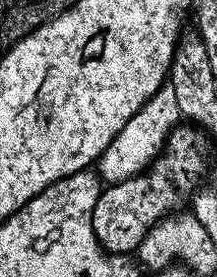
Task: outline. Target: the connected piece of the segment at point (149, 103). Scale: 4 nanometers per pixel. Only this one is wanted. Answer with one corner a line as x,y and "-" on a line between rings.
169,84
162,85
154,93
154,95
145,102
140,108
140,112
136,112
136,116
132,116
132,120
128,120
128,124
124,124
124,128
120,128
120,132
112,140
112,144
108,144
108,148
104,148
104,152
96,163
96,173
103,183
113,184
123,182
129,178
134,178
142,171
138,166
146,169
142,162
150,165
146,158
151,162
158,157
161,149
166,144
166,135
179,125
180,113
177,108
176,94

